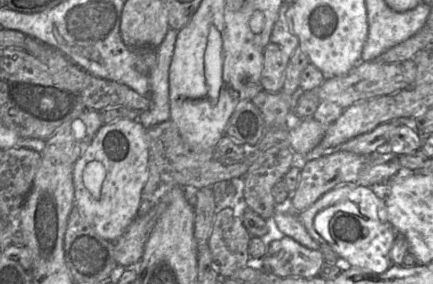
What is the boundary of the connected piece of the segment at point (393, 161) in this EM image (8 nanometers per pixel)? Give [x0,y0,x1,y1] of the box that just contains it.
[356,151,402,187]

